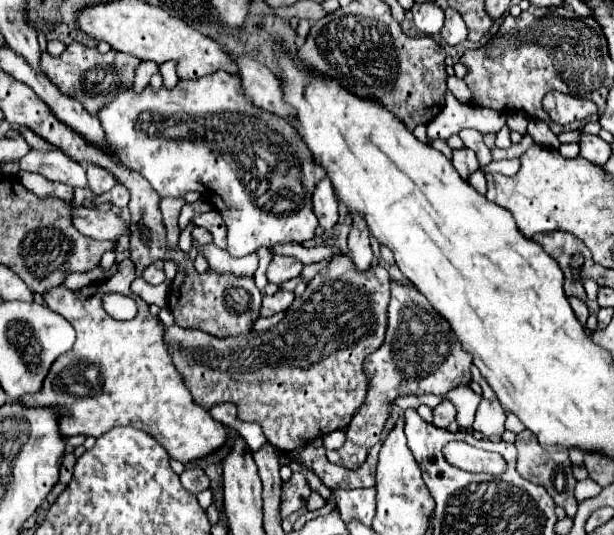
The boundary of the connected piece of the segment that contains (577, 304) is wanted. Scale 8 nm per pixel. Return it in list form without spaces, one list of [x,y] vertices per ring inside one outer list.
[[[569,297],[569,303],[571,303],[571,307],[573,307],[573,311],[575,311],[577,319],[579,319],[579,321],[585,325],[585,319],[587,319],[587,315],[589,315],[587,305],[585,305],[583,301],[579,301],[577,297]]]

